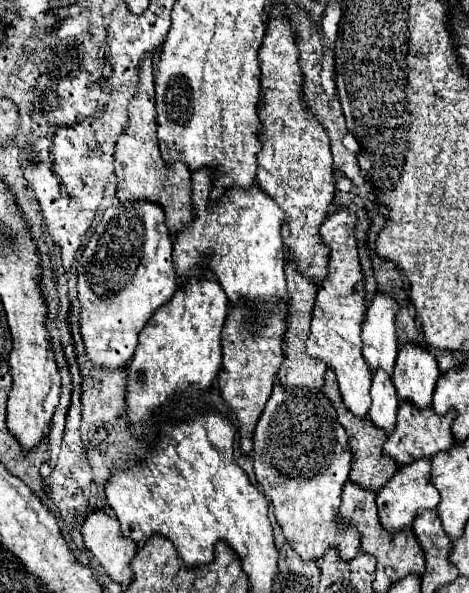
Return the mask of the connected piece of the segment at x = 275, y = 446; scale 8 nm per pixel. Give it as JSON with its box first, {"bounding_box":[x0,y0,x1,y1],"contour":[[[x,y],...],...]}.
{"bounding_box":[254,381,360,559],"contour":[[[274,381],[274,391],[256,423],[254,431],[254,471],[262,491],[272,499],[274,515],[282,527],[288,543],[302,559],[320,559],[330,545],[334,545],[344,559],[352,559],[360,549],[360,533],[354,525],[338,521],[340,493],[348,481],[352,451],[348,445],[348,435],[338,423],[336,409],[330,405],[322,391],[310,389],[282,389],[280,381]]]}

